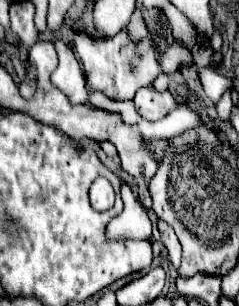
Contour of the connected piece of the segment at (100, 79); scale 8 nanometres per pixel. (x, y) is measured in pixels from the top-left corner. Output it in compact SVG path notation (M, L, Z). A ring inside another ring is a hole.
M160 27L156 35L150 35L148 39L142 39L138 43L134 43L132 39L128 39L128 31L120 31L112 37L104 37L100 39L100 35L90 35L86 31L78 31L78 29L72 29L72 47L80 47L80 55L78 59L82 61L82 67L86 71L86 77L88 77L88 85L94 89L94 91L102 91L106 93L106 97L110 99L120 99L120 101L126 101L126 99L134 99L136 91L138 91L138 79L136 79L136 73L138 71L138 59L140 57L152 57L152 41L166 41L166 29ZM84 57L88 59L98 59L98 61L84 61Z

